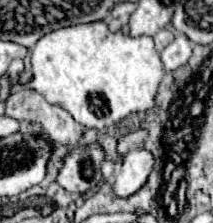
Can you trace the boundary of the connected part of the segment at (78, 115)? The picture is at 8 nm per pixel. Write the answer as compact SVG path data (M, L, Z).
M105 21L51 31L37 41L31 53L33 79L23 87L35 89L49 103L69 111L77 123L93 129L115 125L129 113L151 109L165 73L153 37L113 33Z

